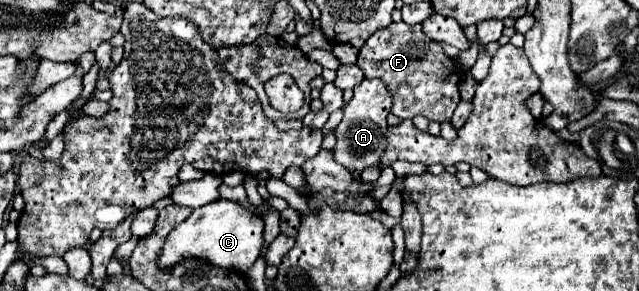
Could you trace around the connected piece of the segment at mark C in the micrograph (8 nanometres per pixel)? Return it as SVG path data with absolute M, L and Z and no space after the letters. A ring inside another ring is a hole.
M220 199L220 203L210 203L200 209L194 209L186 221L182 221L178 227L170 231L156 265L160 267L160 271L170 271L176 263L184 259L200 259L214 267L248 271L260 255L264 243L262 231L264 231L262 217L246 211L242 205L234 201Z

